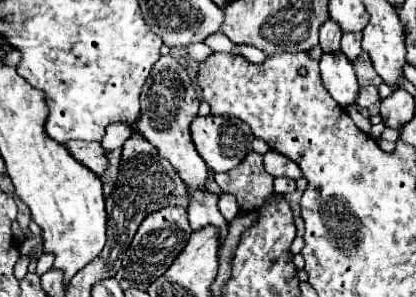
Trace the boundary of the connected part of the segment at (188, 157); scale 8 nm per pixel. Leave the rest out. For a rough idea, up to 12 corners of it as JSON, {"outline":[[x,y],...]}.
{"outline":[[161,56],[141,92],[139,132],[181,180],[207,166],[189,124],[199,98],[187,70]]}

